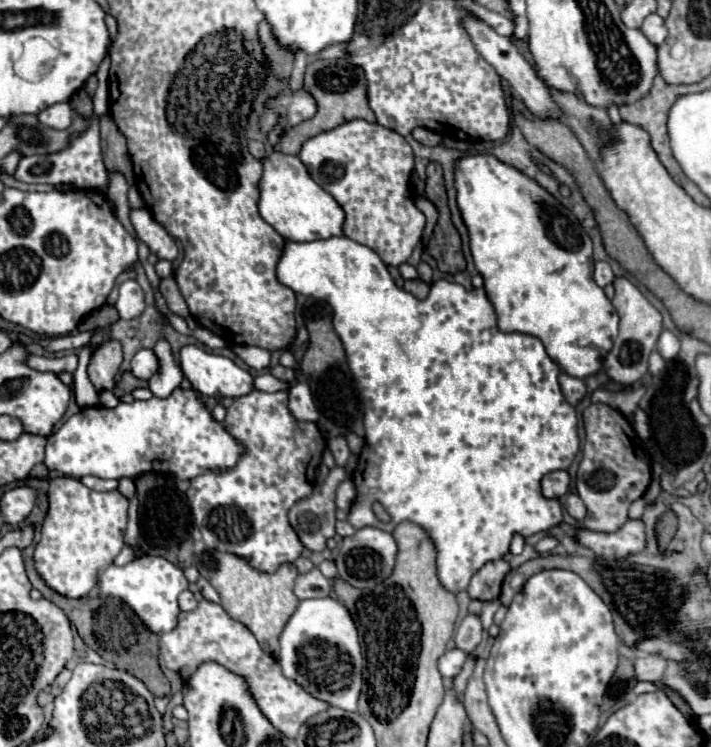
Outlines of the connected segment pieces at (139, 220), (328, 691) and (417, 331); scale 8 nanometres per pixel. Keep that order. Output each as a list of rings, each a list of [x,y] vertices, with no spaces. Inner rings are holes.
[[[131,209],[129,213],[131,223],[139,235],[139,239],[155,253],[159,259],[175,261],[179,255],[177,241],[153,219],[153,215],[147,209]]]
[[[333,597],[301,601],[283,629],[279,645],[279,663],[285,677],[297,681],[307,693],[333,707],[357,711],[363,655],[357,627],[353,625],[353,619],[341,601]]]
[[[331,237],[325,241],[311,241],[311,243],[285,243],[283,257],[277,265],[277,277],[283,285],[291,287],[295,293],[315,297],[321,301],[327,301],[333,311],[335,311],[335,331],[343,341],[345,355],[347,355],[347,365],[357,381],[357,389],[363,399],[365,407],[365,445],[359,455],[357,469],[353,473],[353,483],[357,489],[357,497],[347,513],[347,521],[355,527],[377,527],[383,531],[393,531],[401,521],[411,521],[419,527],[425,529],[429,539],[435,543],[435,553],[437,553],[437,575],[441,585],[457,595],[467,589],[471,577],[475,571],[479,571],[487,561],[497,561],[507,555],[509,543],[515,533],[529,537],[539,531],[549,531],[555,525],[563,523],[563,509],[559,499],[545,499],[541,495],[541,479],[555,471],[555,469],[565,469],[571,465],[573,457],[579,451],[579,435],[577,435],[577,413],[575,409],[565,401],[557,377],[559,377],[559,365],[555,365],[549,355],[545,355],[543,343],[525,333],[503,333],[497,329],[495,323],[495,311],[493,305],[485,293],[485,289],[471,289],[467,291],[459,283],[451,283],[447,279],[439,279],[431,283],[431,291],[425,299],[417,299],[411,293],[399,289],[395,281],[391,279],[385,263],[379,259],[375,251],[369,247],[355,243],[347,237]],[[379,501],[387,513],[391,515],[391,523],[381,523],[375,513],[373,513],[373,503]]]

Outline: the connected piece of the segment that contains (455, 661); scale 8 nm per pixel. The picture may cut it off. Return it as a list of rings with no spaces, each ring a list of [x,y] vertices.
[[[451,649],[451,651],[447,651],[447,653],[439,659],[439,673],[441,673],[443,677],[447,677],[447,679],[457,677],[459,671],[461,671],[461,667],[463,667],[463,663],[465,663],[465,659],[467,659],[467,655],[461,653],[461,649]]]

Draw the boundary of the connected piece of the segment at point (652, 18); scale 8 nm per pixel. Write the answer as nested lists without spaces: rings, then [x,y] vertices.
[[[651,13],[645,17],[643,25],[641,25],[641,33],[653,43],[653,45],[661,45],[667,37],[667,27],[663,23],[663,19],[657,13]]]

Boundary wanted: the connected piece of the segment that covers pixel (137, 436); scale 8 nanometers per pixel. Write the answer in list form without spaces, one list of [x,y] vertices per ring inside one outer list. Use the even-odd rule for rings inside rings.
[[[177,389],[165,401],[119,403],[115,409],[87,407],[69,417],[59,431],[47,439],[45,465],[67,477],[95,475],[103,479],[137,477],[147,471],[171,473],[175,479],[193,479],[205,469],[231,469],[241,455],[241,445],[213,421],[193,389]]]

